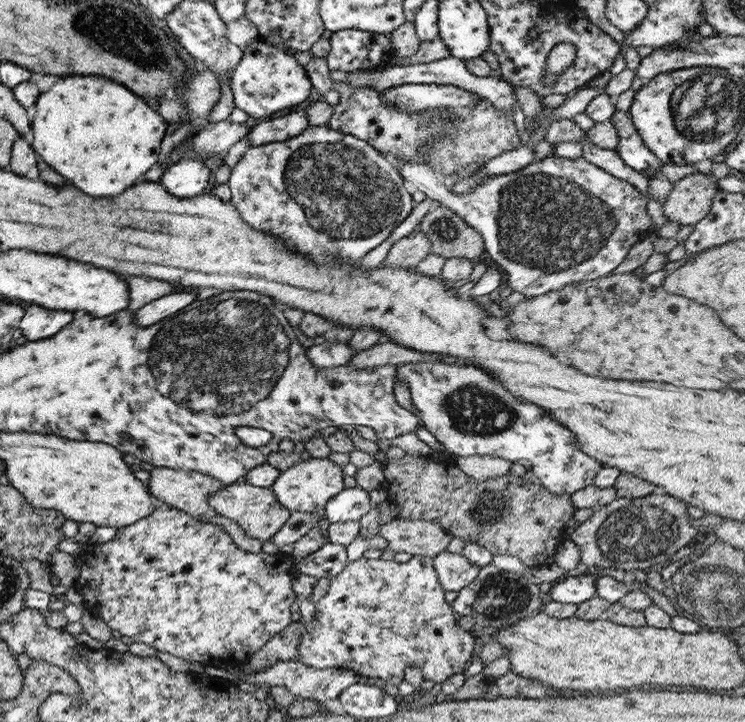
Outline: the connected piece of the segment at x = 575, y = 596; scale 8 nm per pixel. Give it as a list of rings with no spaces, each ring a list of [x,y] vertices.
[[[592,574],[577,575],[573,577],[562,576],[552,583],[548,592],[551,600],[563,604],[576,604],[585,602],[594,594],[594,577]]]

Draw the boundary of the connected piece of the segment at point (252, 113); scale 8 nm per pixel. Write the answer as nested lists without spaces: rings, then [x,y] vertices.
[[[259,41],[241,48],[242,55],[230,74],[230,90],[235,108],[243,110],[253,120],[288,112],[292,106],[308,97],[310,80],[304,67],[281,48]]]

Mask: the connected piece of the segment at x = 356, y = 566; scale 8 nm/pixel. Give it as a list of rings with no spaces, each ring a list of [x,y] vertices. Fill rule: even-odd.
[[[412,556],[403,563],[363,557],[348,560],[343,570],[330,579],[327,593],[314,604],[315,619],[302,620],[304,629],[295,660],[320,669],[347,669],[396,686],[403,679],[403,669],[415,665],[421,669],[423,679],[439,684],[462,671],[475,646],[475,636],[471,631],[459,629],[452,608],[443,599],[443,592],[431,557]]]

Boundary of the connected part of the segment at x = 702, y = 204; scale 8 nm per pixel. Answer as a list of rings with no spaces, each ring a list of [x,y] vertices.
[[[692,173],[672,183],[662,213],[681,226],[694,225],[709,211],[717,185],[706,173]]]

